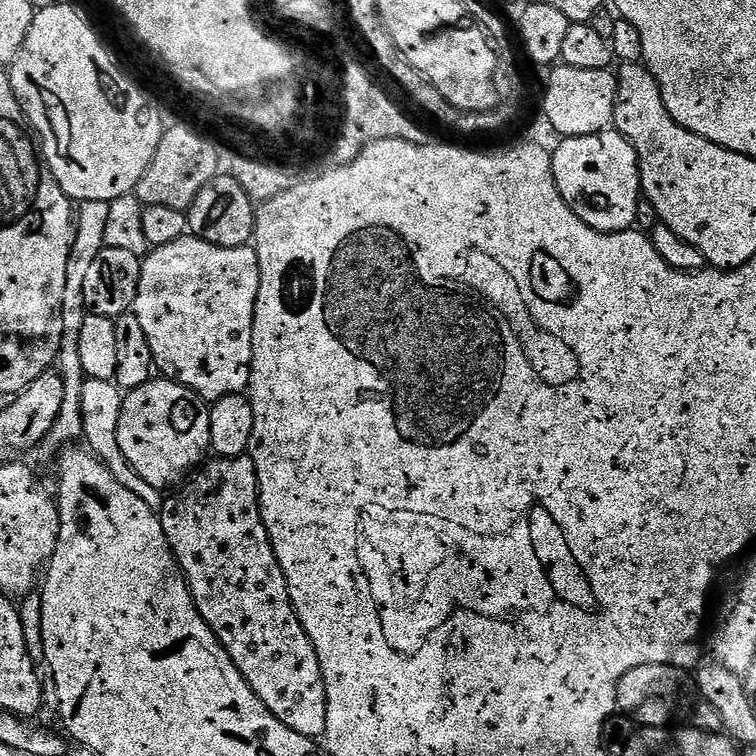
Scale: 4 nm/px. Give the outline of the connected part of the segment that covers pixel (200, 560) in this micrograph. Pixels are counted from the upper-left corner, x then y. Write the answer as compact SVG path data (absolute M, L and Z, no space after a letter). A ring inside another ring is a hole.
M245 454L210 460L183 487L173 491L158 509L162 530L166 530L172 553L184 571L184 581L194 598L194 606L198 606L198 614L202 614L218 642L222 642L254 694L262 698L266 710L270 710L282 726L290 726L294 734L323 737L326 730L326 686L318 666L318 654L314 654L314 646L290 602L282 566L278 566L274 546L266 534L252 457Z

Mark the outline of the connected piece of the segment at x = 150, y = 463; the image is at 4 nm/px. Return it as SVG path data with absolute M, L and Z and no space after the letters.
M163 378L147 380L124 397L122 414L118 418L118 446L122 446L126 462L130 462L134 475L142 478L142 482L161 490L175 489L183 485L193 469L205 459L204 451L207 453L211 449L209 405L201 396L194 394L194 390L178 382Z

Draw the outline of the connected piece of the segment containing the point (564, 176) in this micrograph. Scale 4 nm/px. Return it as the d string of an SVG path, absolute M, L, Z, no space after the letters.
M605 130L589 136L570 136L559 141L560 145L552 152L554 182L562 198L590 226L599 232L627 232L635 225L638 202L642 198L640 167L634 146L620 132Z

